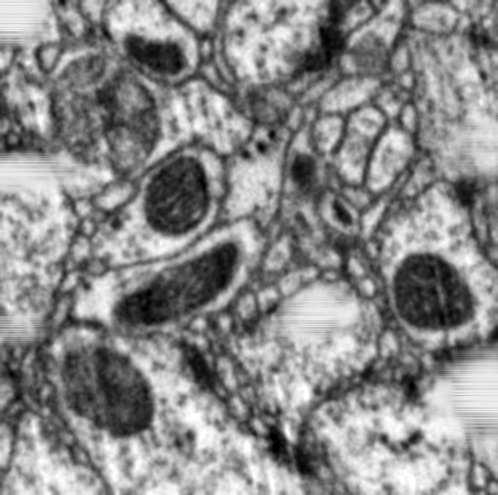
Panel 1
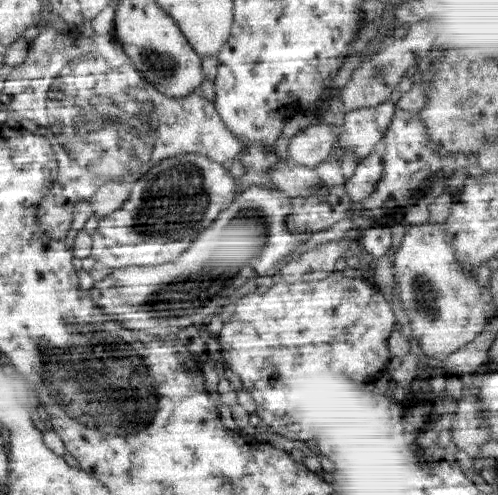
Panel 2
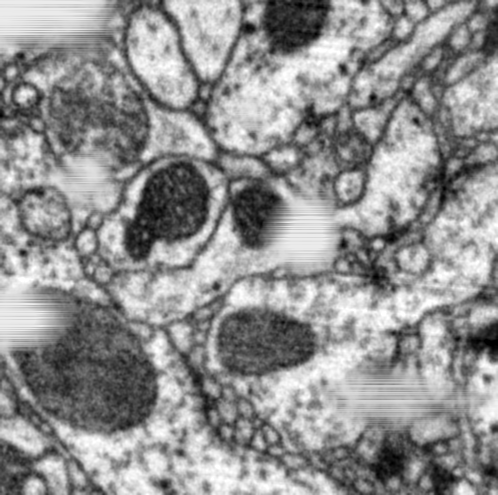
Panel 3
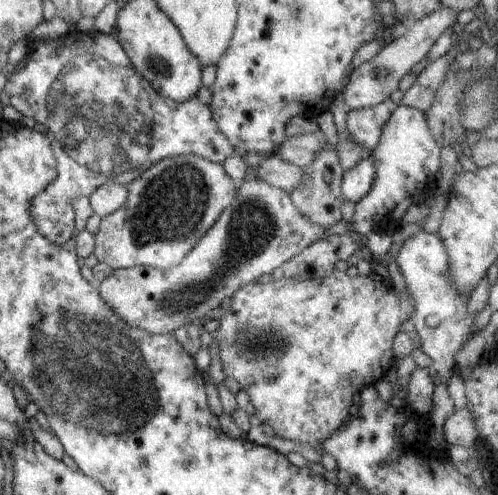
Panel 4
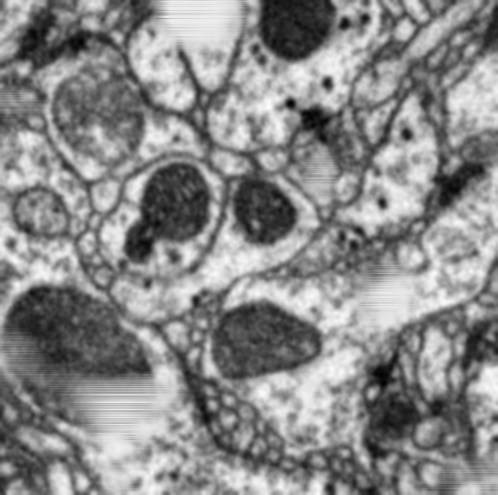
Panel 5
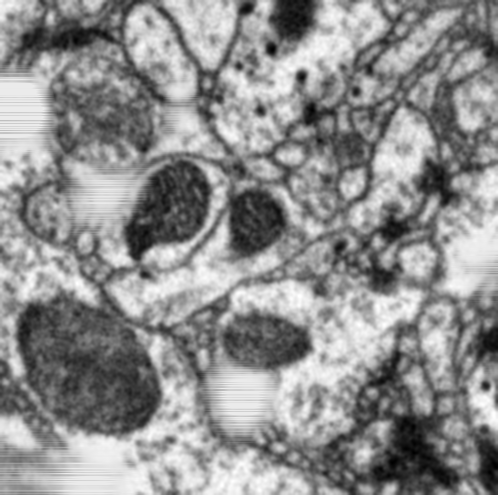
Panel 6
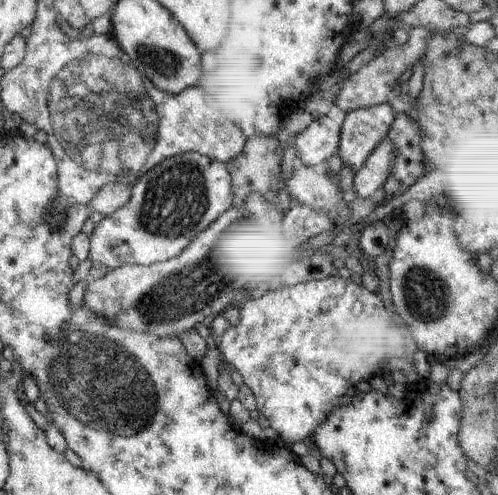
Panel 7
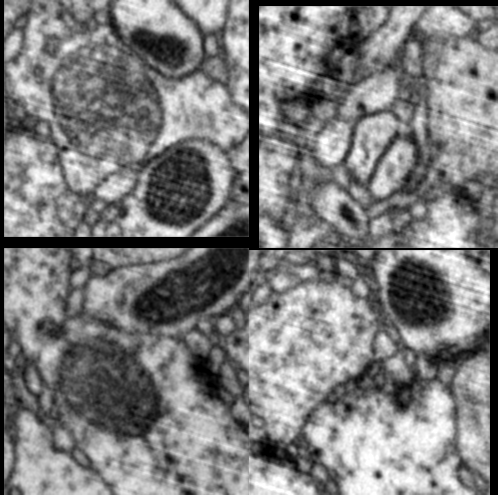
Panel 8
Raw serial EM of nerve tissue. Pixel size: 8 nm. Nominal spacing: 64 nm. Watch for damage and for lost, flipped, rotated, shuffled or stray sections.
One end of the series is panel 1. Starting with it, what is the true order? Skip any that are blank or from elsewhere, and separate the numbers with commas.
1, 8, 7, 2, 4, 6, 3, 5

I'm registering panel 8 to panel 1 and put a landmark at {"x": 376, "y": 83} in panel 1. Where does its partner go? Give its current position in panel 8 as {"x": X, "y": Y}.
{"x": 386, "y": 88}

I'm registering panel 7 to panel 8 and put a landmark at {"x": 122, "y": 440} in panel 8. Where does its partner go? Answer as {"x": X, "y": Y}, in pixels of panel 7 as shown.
{"x": 118, "y": 440}

